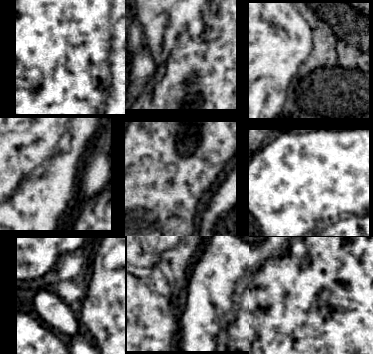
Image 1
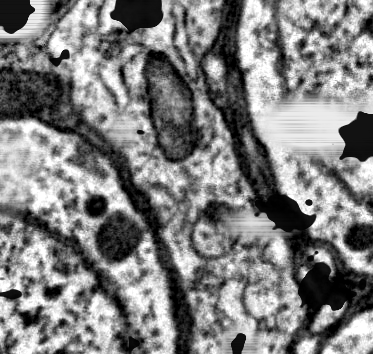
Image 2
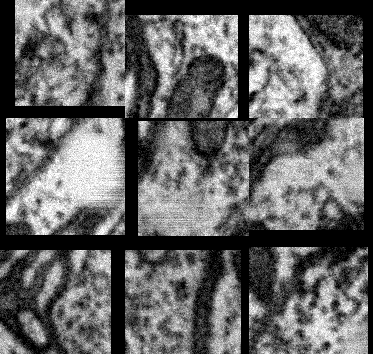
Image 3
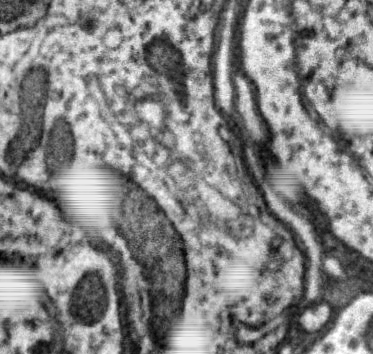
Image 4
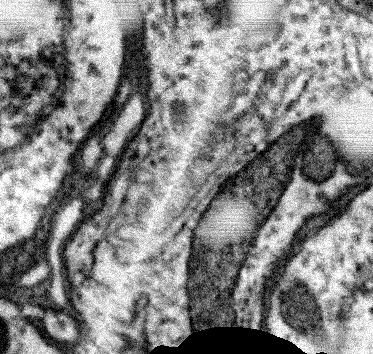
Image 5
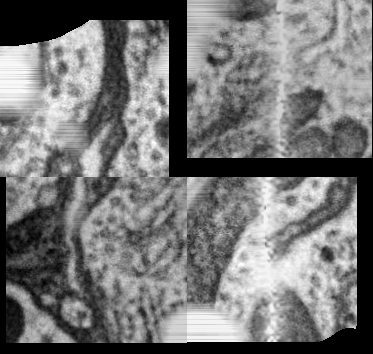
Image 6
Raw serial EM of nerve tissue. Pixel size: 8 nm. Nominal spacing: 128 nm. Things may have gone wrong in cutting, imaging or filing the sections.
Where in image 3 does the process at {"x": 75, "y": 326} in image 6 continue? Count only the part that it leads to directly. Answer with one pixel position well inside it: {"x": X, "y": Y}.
{"x": 33, "y": 328}

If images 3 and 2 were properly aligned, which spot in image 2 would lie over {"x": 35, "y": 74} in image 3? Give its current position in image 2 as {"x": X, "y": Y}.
{"x": 351, "y": 86}

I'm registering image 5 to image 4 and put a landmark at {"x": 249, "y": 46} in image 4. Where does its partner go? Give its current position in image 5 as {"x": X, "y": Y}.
{"x": 118, "y": 55}

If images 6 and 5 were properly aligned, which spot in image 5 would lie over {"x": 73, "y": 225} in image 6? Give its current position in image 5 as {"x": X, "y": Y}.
{"x": 62, "y": 237}

